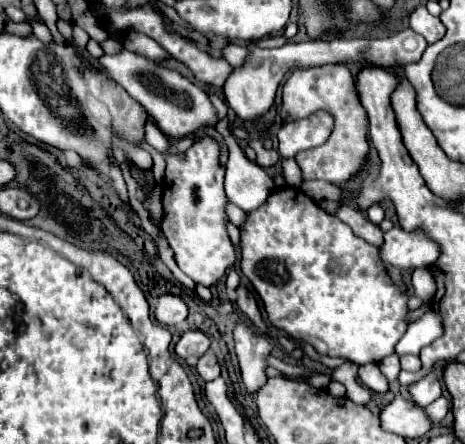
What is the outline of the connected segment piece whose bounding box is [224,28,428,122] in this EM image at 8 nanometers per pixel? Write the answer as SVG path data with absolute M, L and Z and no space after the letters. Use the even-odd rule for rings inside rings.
M410 28L398 32L396 36L384 38L384 40L368 40L368 38L356 38L356 40L334 40L334 42L300 42L300 44L290 44L286 42L280 48L264 50L264 48L254 48L254 52L248 54L246 64L242 68L234 68L234 72L228 76L224 84L224 96L228 106L236 112L236 116L244 122L254 122L262 118L270 106L274 104L274 96L278 90L280 80L284 78L286 70L290 68L302 68L302 66L322 66L330 62L340 62L340 64L372 64L372 66L392 66L400 64L406 66L408 62L416 62L424 48L426 40L412 32Z

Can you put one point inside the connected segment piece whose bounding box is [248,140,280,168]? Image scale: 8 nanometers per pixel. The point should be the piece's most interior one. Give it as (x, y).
(266, 158)

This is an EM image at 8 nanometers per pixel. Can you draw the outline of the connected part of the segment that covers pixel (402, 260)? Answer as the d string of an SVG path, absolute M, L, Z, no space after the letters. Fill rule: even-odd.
M392 228L390 232L384 234L384 244L380 246L380 260L384 270L388 268L424 268L432 262L436 262L436 258L440 256L440 250L436 248L436 244L432 240L428 240L426 236L418 234L408 234L402 228Z

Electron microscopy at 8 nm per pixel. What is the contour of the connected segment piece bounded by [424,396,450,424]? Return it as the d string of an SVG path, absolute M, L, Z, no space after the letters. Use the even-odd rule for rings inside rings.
M440 396L436 402L432 402L430 406L424 408L424 412L428 412L428 420L432 420L432 424L440 424L444 420L444 416L448 414L448 400L444 396Z

